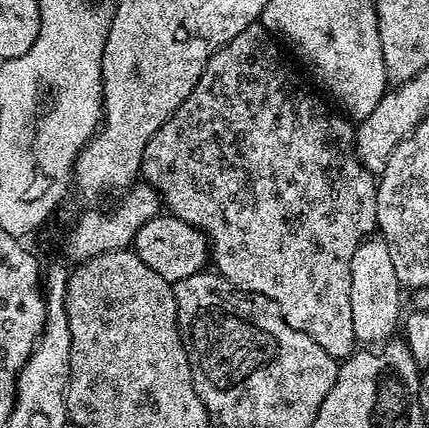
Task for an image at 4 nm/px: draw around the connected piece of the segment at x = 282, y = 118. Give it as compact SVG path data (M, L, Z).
M254 24L243 28L243 32L235 36L235 40L220 46L209 57L207 68L203 68L203 76L199 76L199 84L191 88L191 96L187 96L187 100L179 104L177 111L161 125L159 132L151 136L147 148L143 148L140 177L157 191L157 197L161 199L168 213L175 218L182 218L208 237L211 262L212 265L217 265L214 266L216 273L226 278L236 290L267 296L267 300L277 305L283 320L287 320L291 328L311 336L311 340L315 340L315 344L319 344L319 348L323 348L331 357L344 360L359 346L355 336L355 324L351 324L349 261L351 256L355 256L355 248L361 241L377 230L377 178L370 170L363 168L363 164L353 152L354 127L336 109L328 110L324 97L316 98L301 83L300 76L293 71L292 64L281 55L281 50L276 44L278 45L274 35L264 26Z

